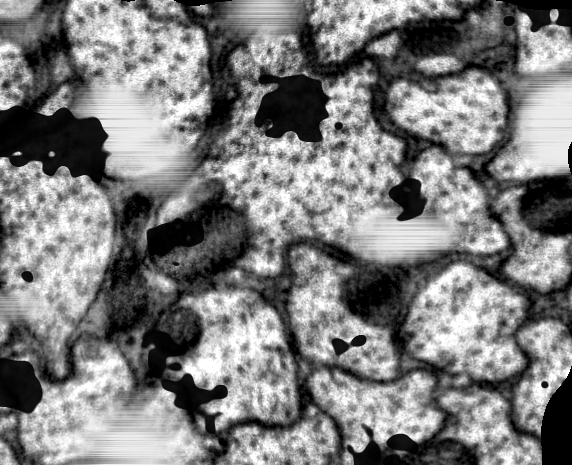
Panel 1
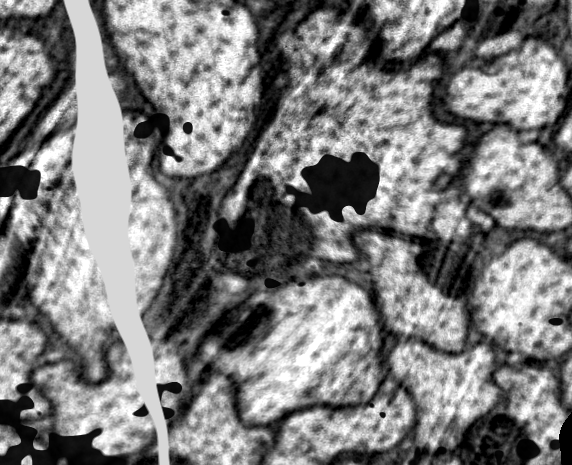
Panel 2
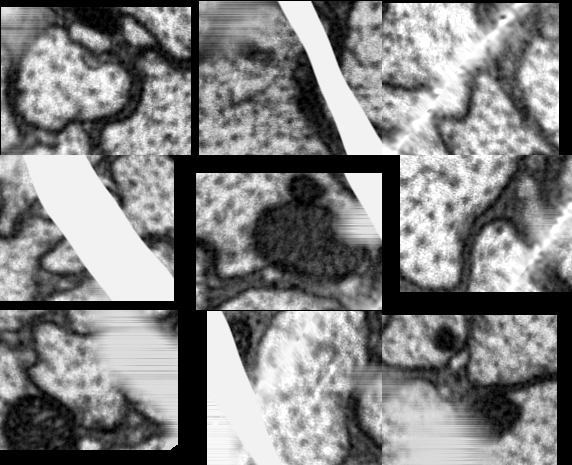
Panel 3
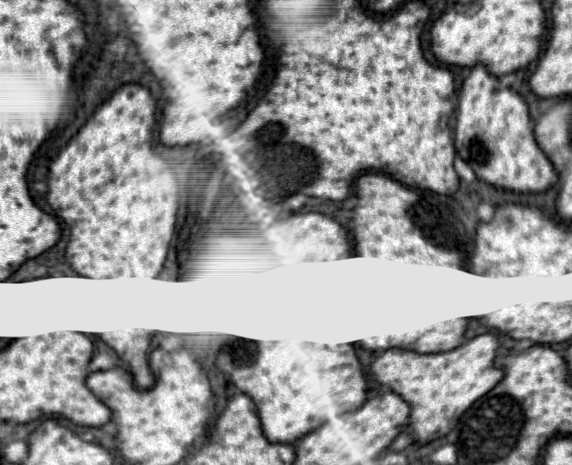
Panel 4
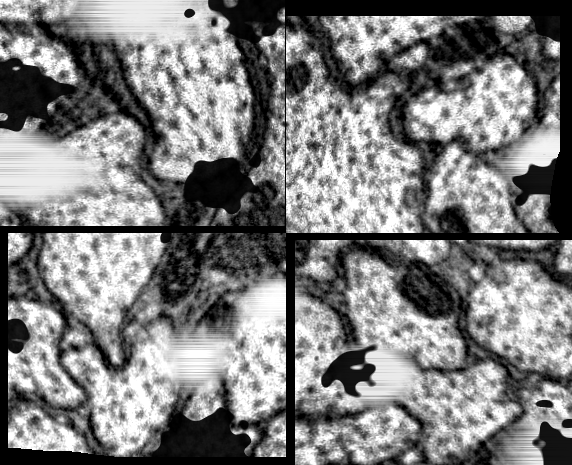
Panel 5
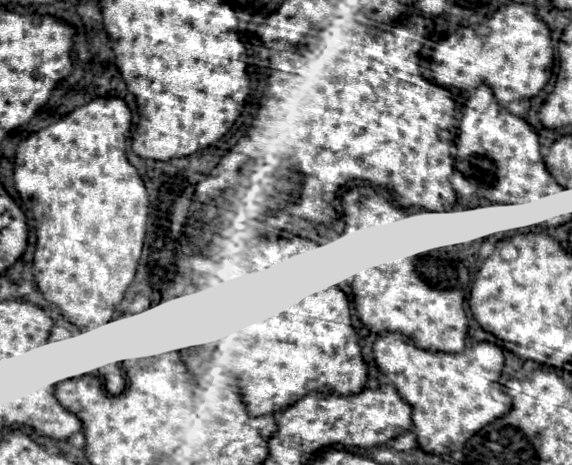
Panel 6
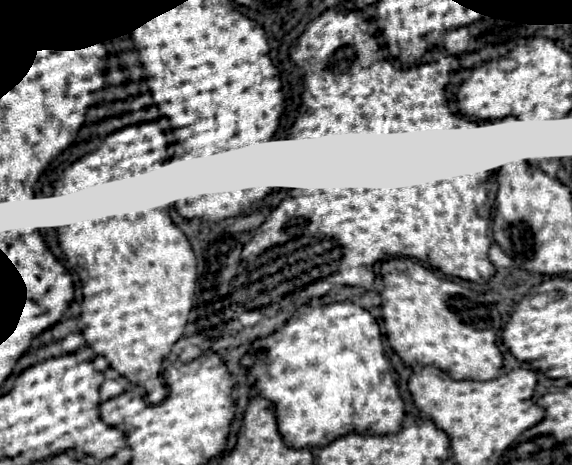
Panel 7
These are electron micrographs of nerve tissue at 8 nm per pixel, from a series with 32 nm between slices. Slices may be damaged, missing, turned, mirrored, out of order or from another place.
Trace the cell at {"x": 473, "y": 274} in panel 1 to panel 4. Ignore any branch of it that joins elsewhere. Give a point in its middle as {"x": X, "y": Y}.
{"x": 533, "y": 270}

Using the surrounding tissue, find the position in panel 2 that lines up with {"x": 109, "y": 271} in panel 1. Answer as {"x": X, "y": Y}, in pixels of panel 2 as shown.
{"x": 167, "y": 275}

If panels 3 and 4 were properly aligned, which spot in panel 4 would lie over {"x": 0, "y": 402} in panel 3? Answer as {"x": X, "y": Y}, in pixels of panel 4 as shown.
{"x": 527, "y": 398}

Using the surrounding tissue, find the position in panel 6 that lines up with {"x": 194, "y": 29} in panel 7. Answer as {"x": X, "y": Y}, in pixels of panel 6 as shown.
{"x": 166, "y": 1}

